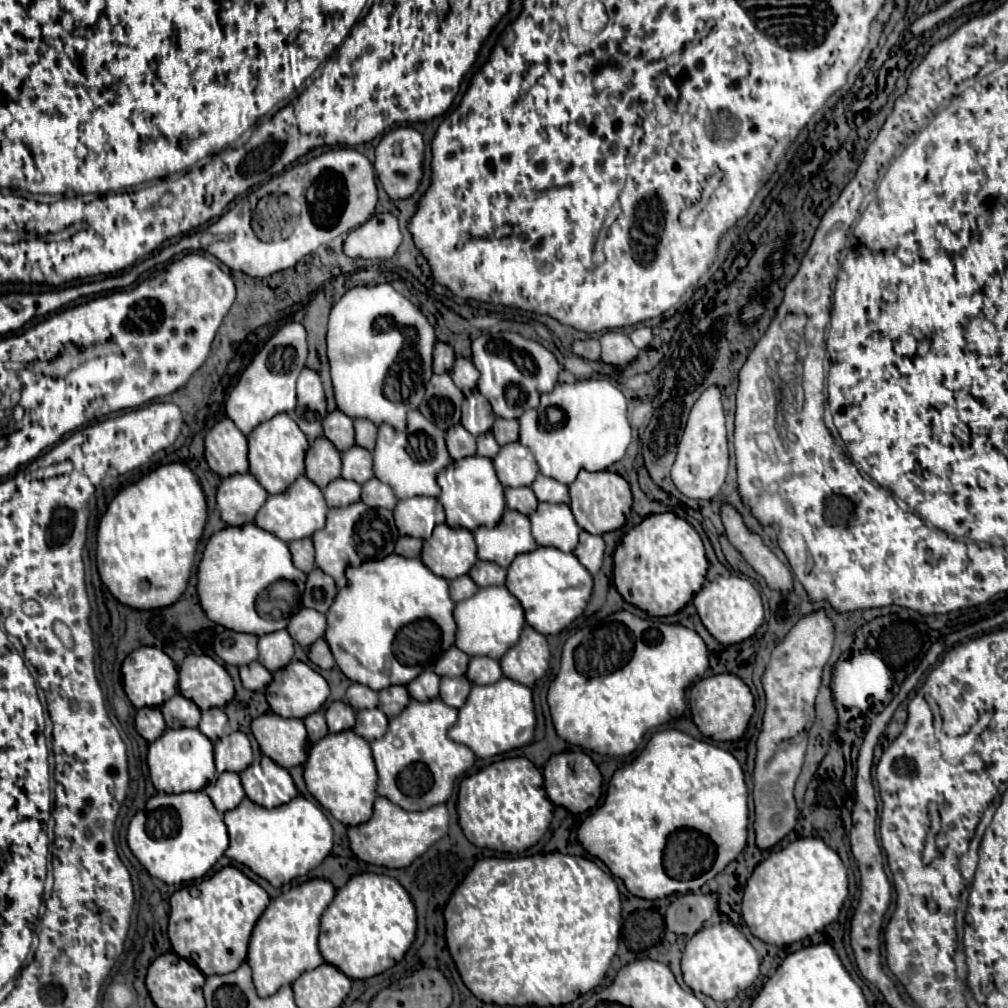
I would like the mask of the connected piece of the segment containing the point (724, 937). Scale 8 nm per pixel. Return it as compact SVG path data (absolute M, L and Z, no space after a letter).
M718 923L700 929L686 943L682 953L682 973L684 983L692 991L700 991L720 1003L734 999L738 991L750 987L756 981L760 973L760 961L754 947L748 943L740 929L736 929L732 923Z

